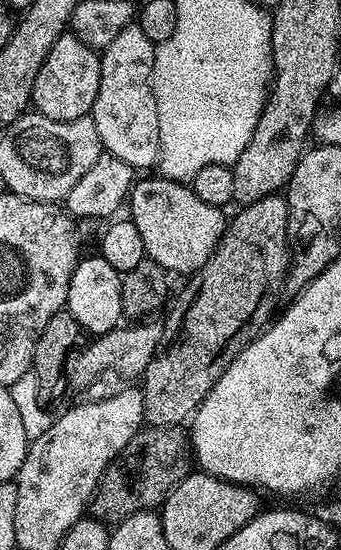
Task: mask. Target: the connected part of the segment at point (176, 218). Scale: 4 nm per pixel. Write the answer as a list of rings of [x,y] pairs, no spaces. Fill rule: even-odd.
[[[139,177],[128,195],[129,221],[136,224],[144,239],[146,257],[163,267],[171,275],[189,276],[210,259],[226,231],[227,215],[211,202],[200,200],[193,185],[175,182],[172,178]]]

